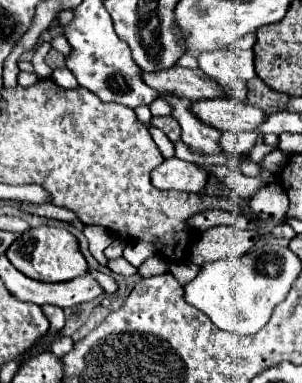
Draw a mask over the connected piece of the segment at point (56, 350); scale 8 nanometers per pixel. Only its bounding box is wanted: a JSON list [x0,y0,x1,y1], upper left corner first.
[50,337,74,357]

